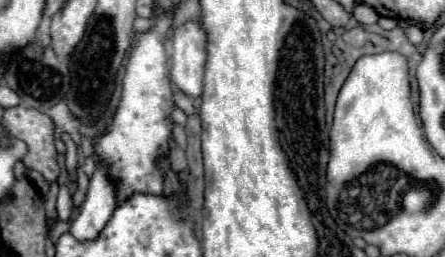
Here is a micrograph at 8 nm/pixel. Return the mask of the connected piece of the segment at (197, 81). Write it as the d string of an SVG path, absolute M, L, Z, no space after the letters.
M187 21L173 31L171 47L171 81L187 97L199 97L205 69L205 31L199 23Z

